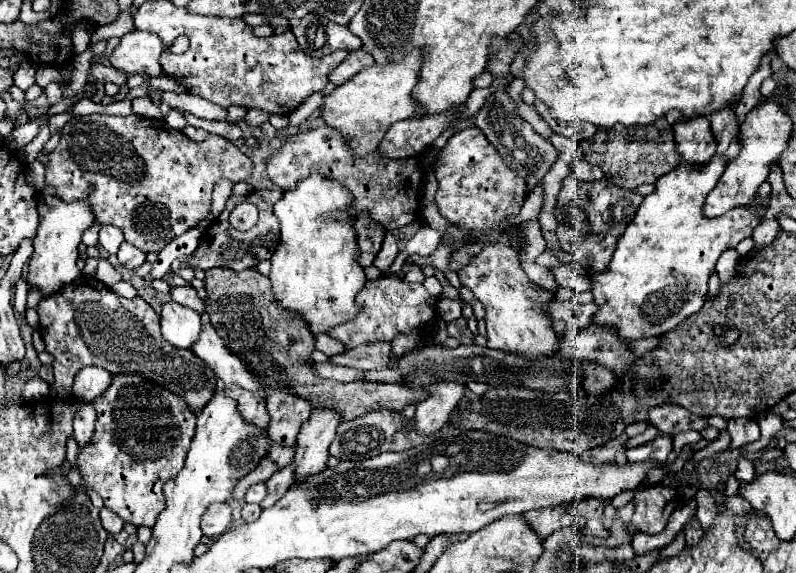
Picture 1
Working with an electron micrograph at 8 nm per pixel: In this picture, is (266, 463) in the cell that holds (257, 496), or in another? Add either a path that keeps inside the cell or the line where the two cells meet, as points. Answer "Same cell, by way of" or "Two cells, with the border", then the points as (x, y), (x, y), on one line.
Two cells, with the border (244, 499), (246, 491), (251, 486), (253, 486), (253, 484), (258, 484), (259, 482), (266, 483)

